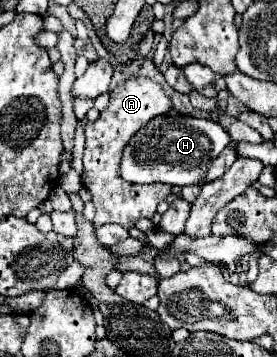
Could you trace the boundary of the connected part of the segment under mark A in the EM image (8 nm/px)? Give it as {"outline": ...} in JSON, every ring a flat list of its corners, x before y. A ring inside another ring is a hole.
{"outline":[[129,78,111,90,109,106,99,114,97,122,85,128,85,152,83,152,83,186,91,192,91,202,95,204,93,224,119,224,123,228,133,228,139,218,153,218,157,204,171,194,169,184,133,184,121,178,119,164,125,146,131,136,139,132,155,116,165,116,171,110,171,98,165,90,151,78]]}

